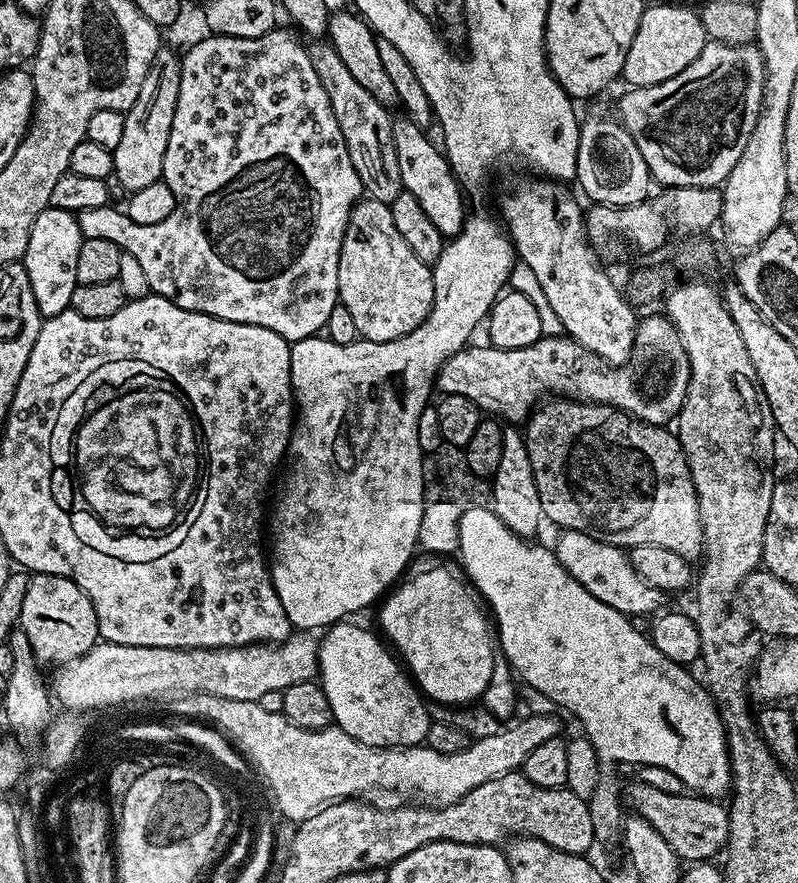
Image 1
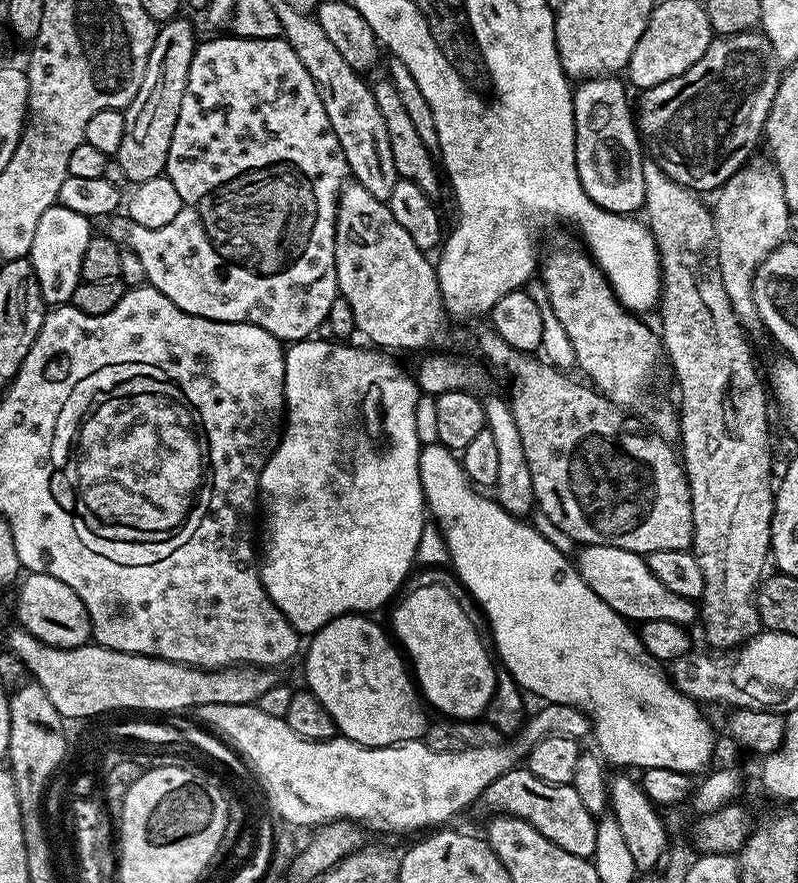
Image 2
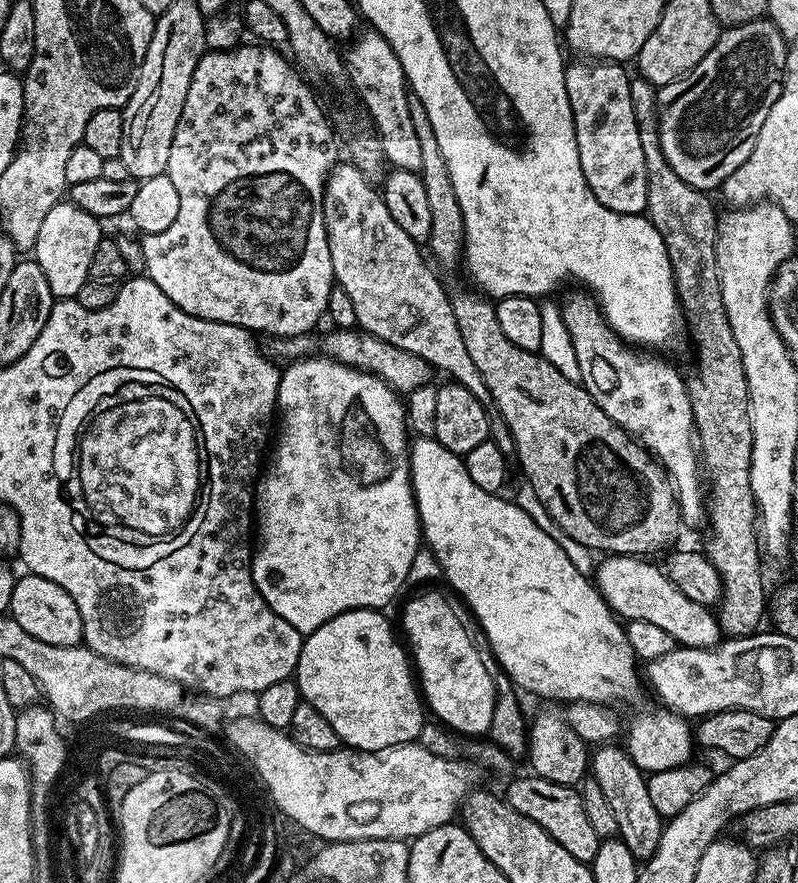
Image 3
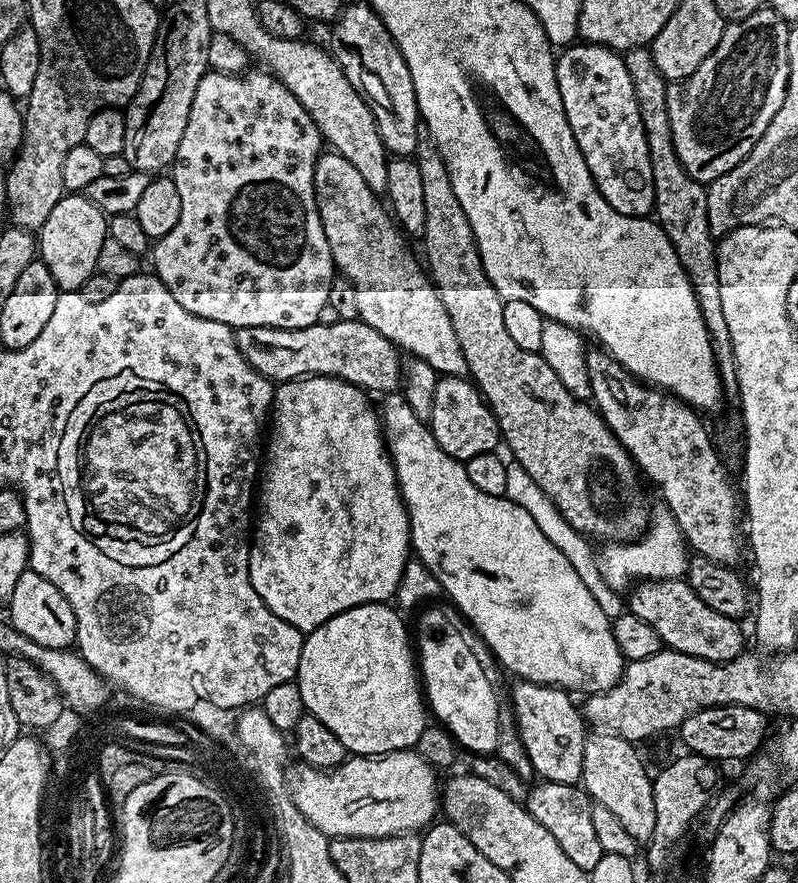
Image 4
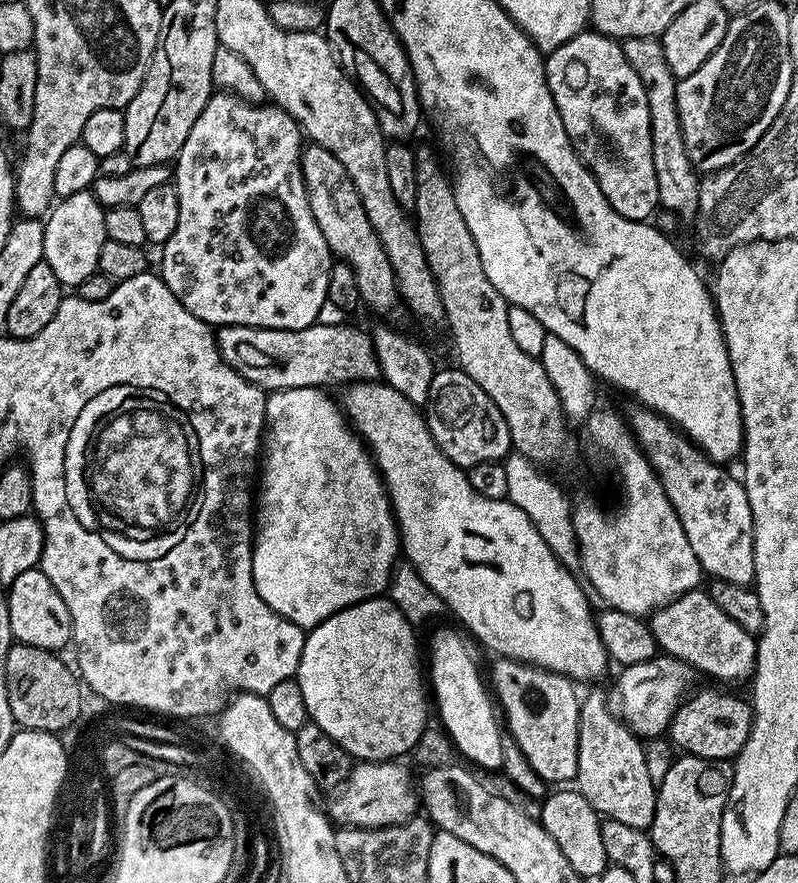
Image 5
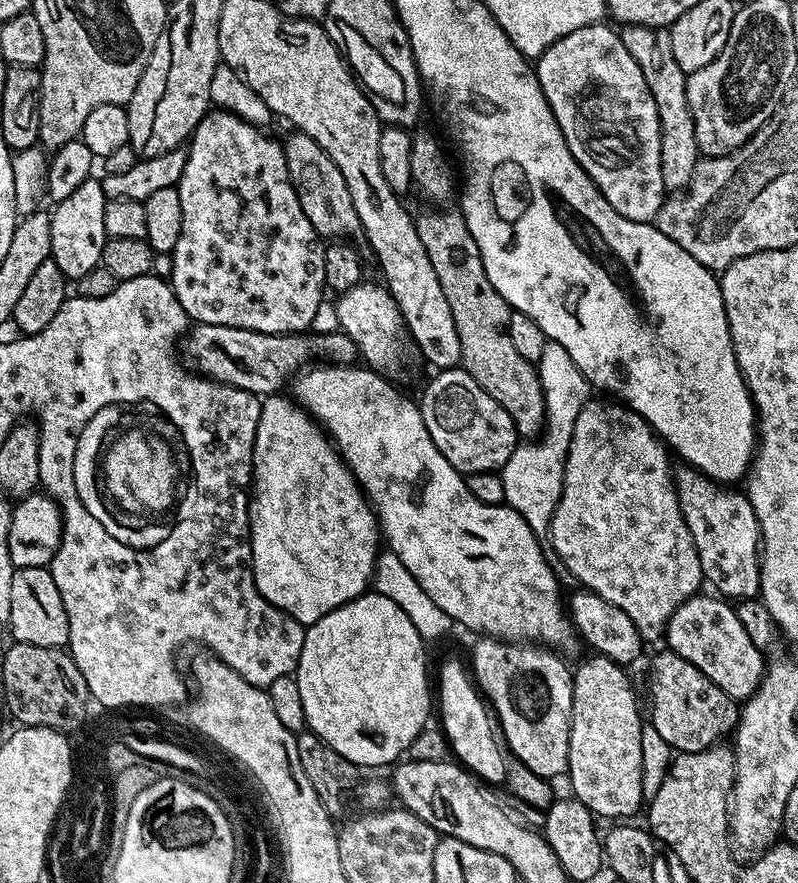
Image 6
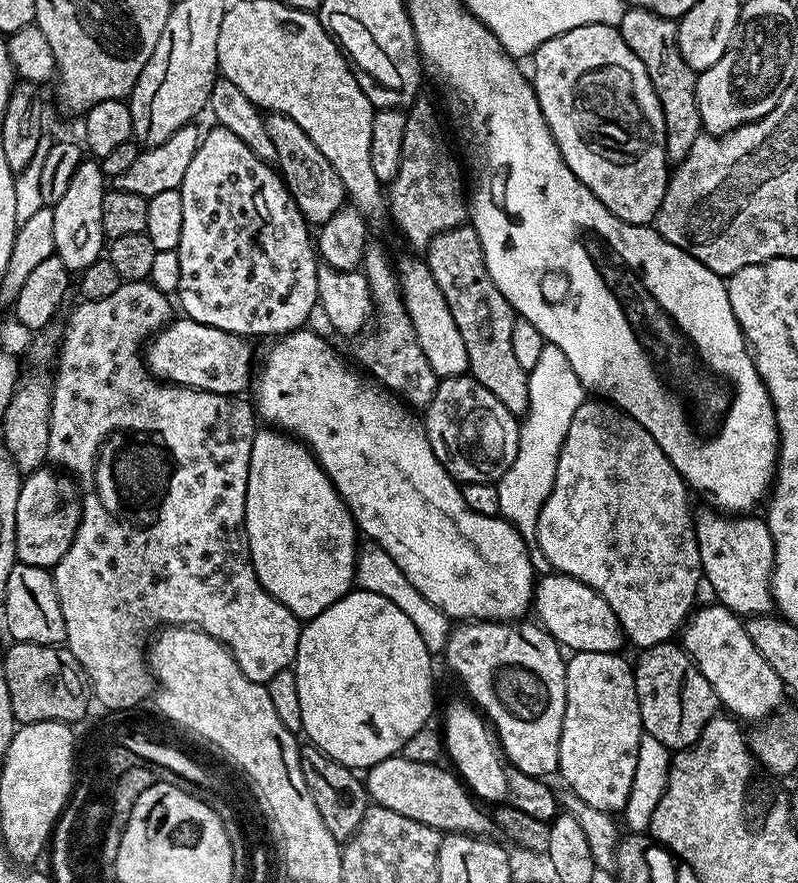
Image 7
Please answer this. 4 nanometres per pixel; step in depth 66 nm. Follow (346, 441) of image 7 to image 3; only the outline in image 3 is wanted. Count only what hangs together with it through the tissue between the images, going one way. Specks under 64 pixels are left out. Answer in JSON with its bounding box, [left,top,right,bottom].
[410,438,642,702]

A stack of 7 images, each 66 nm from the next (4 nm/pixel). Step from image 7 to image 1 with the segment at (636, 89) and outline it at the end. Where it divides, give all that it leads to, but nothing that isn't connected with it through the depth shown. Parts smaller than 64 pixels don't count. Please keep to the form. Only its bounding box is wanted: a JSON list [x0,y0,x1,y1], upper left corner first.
[574,108,650,208]

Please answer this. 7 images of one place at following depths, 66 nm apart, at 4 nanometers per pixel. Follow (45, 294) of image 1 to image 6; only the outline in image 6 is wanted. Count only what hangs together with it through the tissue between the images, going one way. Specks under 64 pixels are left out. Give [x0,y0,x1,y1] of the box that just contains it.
[50,178,109,278]

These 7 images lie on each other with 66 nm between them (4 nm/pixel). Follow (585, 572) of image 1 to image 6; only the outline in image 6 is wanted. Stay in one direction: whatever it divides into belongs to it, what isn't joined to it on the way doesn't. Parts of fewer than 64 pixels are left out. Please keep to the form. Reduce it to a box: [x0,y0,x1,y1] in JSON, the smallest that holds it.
[666,594,765,702]

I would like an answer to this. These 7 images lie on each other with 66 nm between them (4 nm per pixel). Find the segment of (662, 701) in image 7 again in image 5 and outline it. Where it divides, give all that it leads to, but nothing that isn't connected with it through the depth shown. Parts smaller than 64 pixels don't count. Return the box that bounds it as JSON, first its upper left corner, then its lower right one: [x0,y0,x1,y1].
[667,688,752,761]

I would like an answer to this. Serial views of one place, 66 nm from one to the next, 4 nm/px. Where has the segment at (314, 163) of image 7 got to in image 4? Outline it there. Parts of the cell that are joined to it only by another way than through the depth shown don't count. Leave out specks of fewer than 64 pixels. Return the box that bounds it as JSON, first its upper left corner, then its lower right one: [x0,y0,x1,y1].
[314,150,467,377]

